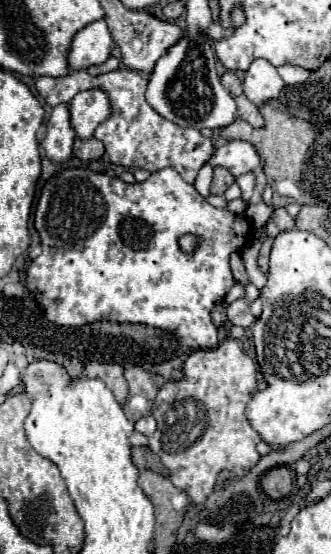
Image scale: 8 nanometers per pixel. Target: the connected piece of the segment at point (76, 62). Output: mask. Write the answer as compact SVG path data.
M104 19L92 21L80 29L70 43L68 65L70 69L86 69L90 65L100 65L110 57L112 37Z

